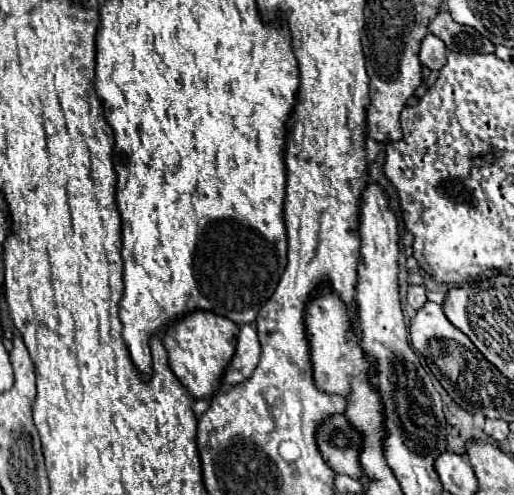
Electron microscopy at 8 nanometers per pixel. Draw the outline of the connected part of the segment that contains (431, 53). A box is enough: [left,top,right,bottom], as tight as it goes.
[420,35,446,71]

